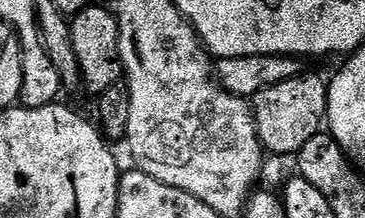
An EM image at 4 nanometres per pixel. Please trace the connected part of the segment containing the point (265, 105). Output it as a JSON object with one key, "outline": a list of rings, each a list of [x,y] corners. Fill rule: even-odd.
{"outline":[[[309,72],[300,73],[292,80],[284,80],[284,84],[272,84],[272,88],[261,90],[252,99],[252,109],[263,151],[296,156],[304,144],[308,144],[308,140],[323,129],[329,91],[325,77],[322,79],[320,75]]]}

